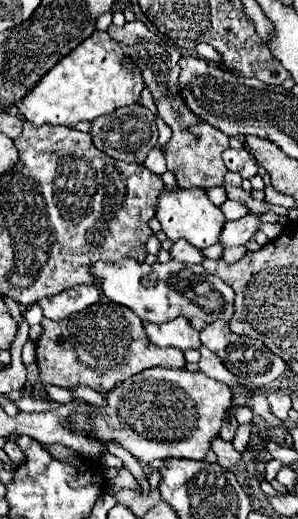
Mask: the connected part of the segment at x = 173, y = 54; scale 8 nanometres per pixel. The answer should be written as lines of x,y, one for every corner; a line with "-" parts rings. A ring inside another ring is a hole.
127,22
123,28
117,28
115,24
109,26
109,36
121,44
123,52
129,54
135,64
139,66
145,84
149,86
161,118
171,126
173,136
165,144
165,160
167,160
167,170
171,170
177,178
179,188
209,188
209,186
219,186
223,184
223,176
227,172
221,152
229,146
229,136
223,136
217,128
211,128
211,124
203,124
185,104
179,100
179,92
175,92
175,84
179,78
179,50
175,44
163,36
161,32
155,32
147,28
143,22

